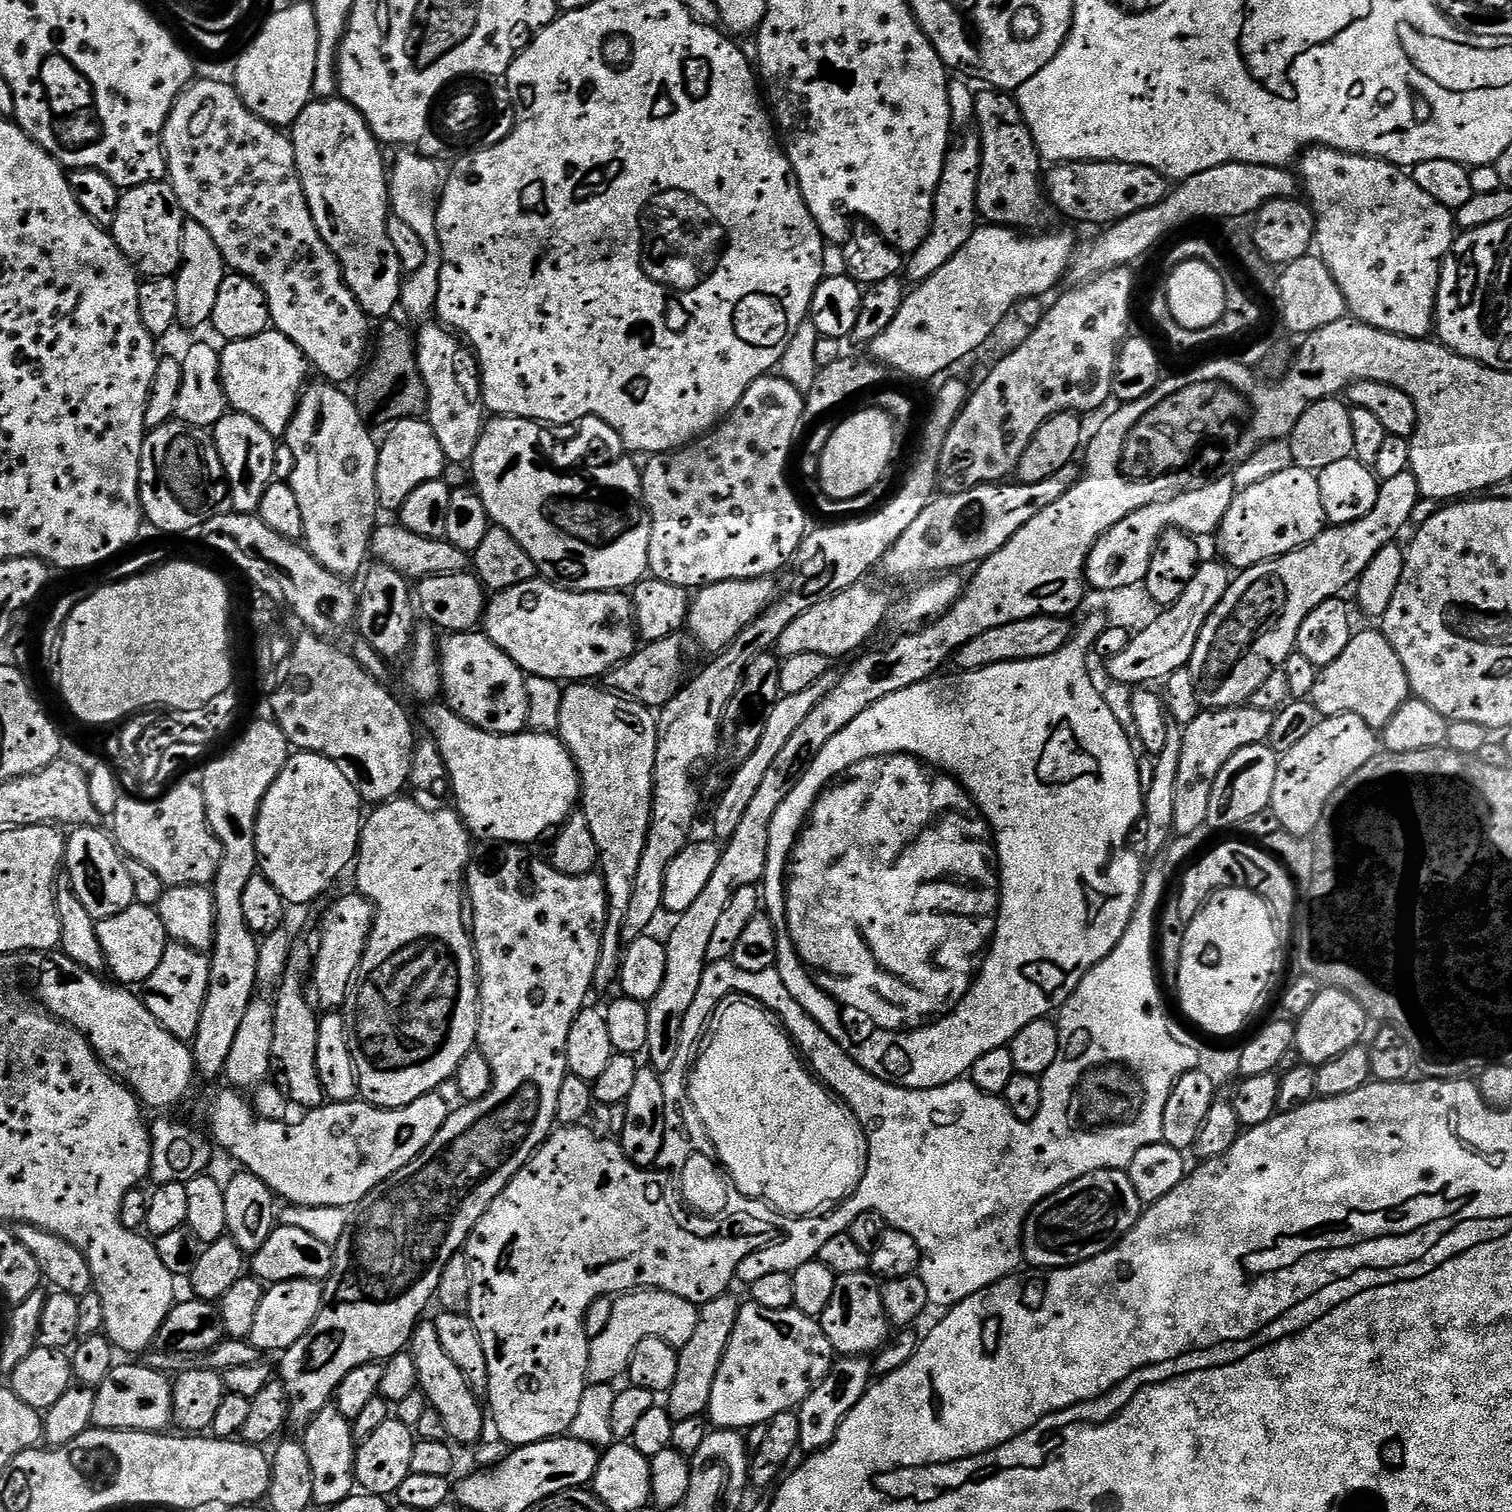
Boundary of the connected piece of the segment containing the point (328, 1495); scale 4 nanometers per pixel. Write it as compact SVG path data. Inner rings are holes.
M335 1406L321 1410L302 1432L302 1443L310 1457L310 1467L314 1474L313 1505L326 1510L338 1502L346 1502L357 1491L356 1450L358 1441L352 1433L352 1421L346 1419Z

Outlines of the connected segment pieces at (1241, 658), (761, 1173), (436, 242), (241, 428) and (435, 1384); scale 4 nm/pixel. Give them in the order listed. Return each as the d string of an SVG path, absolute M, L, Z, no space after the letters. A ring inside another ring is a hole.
M1412 471L1403 472L1381 483L1378 502L1374 502L1374 510L1370 510L1366 518L1353 524L1325 527L1323 534L1305 544L1303 548L1256 564L1253 568L1243 569L1237 575L1240 577L1237 580L1235 577L1229 583L1222 602L1218 602L1206 626L1202 626L1202 634L1198 634L1198 642L1194 646L1190 667L1201 709L1238 708L1247 705L1254 690L1258 690L1258 686L1262 686L1262 682L1266 682L1266 678L1270 678L1274 670L1283 668L1286 658L1295 649L1298 630L1306 614L1322 606L1322 602L1337 599L1348 587L1349 591L1359 581L1366 566L1374 562L1374 554L1393 543L1404 527L1409 527L1414 506L1421 498L1418 482Z
M727 996L716 1008L710 1021L710 1031L706 1036L706 1043L699 1049L694 1060L694 1067L688 1082L688 1098L692 1101L703 1122L704 1131L712 1143L712 1149L718 1154L720 1163L732 1175L734 1186L751 1200L763 1200L765 1205L773 1206L779 1213L797 1218L807 1218L817 1214L827 1213L838 1204L844 1203L866 1174L868 1165L868 1138L866 1129L857 1122L855 1114L848 1105L841 1102L825 1085L816 1079L815 1075L806 1067L805 1061L798 1055L798 1049L792 1043L791 1036L784 1031L779 1020L752 996Z
M396 146L381 147L382 162L390 168L390 208L402 222L407 222L414 234L422 242L425 251L425 261L417 272L411 273L405 279L400 291L399 307L415 322L424 322L436 311L438 294L440 293L440 275L444 265L444 257L440 254L440 239L436 225L436 205L442 191L442 172L432 161L433 157L421 154L416 150L401 150ZM392 163L396 165L392 168ZM429 315L429 316L428 316Z
M229 411L211 429L212 440L218 450L218 458L222 458L224 477L228 479L228 498L231 507L237 512L256 514L260 511L262 494L277 479L276 476L276 444L277 437L262 430L254 418L246 418L246 414Z
M417 1323L410 1345L419 1391L423 1392L428 1400L429 1408L438 1410L442 1422L446 1422L449 1441L457 1445L458 1443L476 1444L484 1436L485 1405L481 1397L466 1382L466 1374L462 1374L462 1370L458 1370L458 1365L451 1360L450 1354L446 1354L446 1349L442 1347L442 1342L438 1339L435 1323L424 1323Z

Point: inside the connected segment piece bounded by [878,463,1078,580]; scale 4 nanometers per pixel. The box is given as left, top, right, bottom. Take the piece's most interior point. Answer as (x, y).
(963, 527)

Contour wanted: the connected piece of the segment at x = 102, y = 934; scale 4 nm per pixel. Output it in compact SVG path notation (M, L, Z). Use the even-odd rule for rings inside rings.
M135 902L122 910L122 914L97 920L96 929L98 942L102 942L102 954L106 954L107 971L112 972L113 981L124 986L143 986L150 974L158 970L158 962L162 962L162 954L166 954L166 946L170 942L166 926L162 926L162 918L156 909Z

